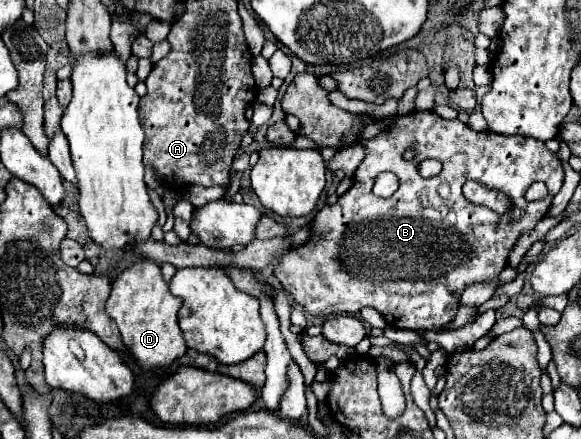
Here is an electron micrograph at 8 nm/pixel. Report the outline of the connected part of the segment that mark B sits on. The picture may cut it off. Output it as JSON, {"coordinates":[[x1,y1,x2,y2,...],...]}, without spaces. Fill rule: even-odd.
{"coordinates":[[414,110,406,116,366,122,360,132,360,144,366,148,366,158,356,170,352,188,342,194,334,206,324,206,316,214,310,228,310,238,302,246,286,250,274,268,274,274,286,292,312,316,356,314,360,308,372,306,392,328,442,332,456,318,464,288,474,282,494,280,504,270,508,252,512,250,518,236,534,230,534,226,546,216,554,194,558,194,564,182,562,162,558,154,544,146,544,142,524,136,492,134,490,130,474,132,460,120,444,120,434,112],[406,148,418,152,412,162,402,158],[426,158,436,158,442,162,442,172,438,176,420,176,418,164],[380,172,394,172,398,176,400,196,378,198,372,194,374,178],[468,180,478,180,488,188,502,190,512,198,514,210,500,216,484,206,468,202,462,194,462,186],[534,182,544,182,548,186,548,196,528,202,524,192]]}

